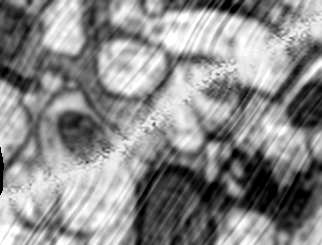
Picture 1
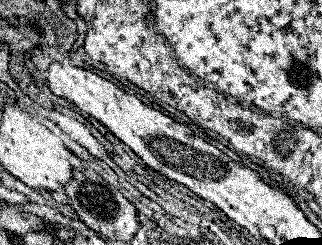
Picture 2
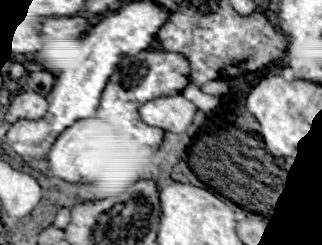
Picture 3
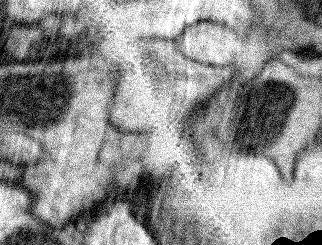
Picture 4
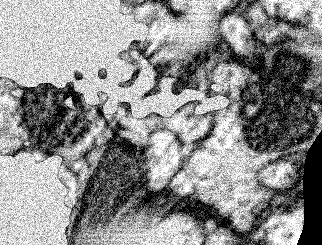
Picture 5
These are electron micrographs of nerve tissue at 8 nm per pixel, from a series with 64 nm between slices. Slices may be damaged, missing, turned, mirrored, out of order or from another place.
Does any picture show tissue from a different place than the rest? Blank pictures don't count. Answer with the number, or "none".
2

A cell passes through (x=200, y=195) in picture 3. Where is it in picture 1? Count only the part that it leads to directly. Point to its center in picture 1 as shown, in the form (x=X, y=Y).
(x=103, y=203)

